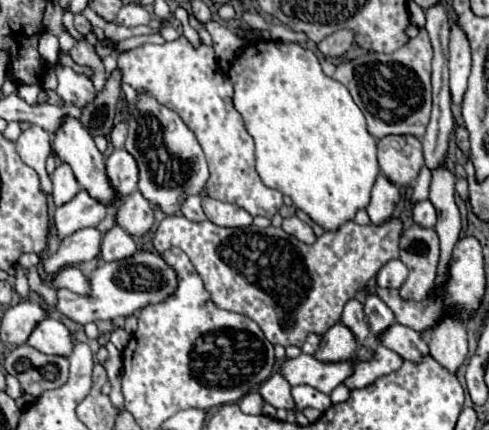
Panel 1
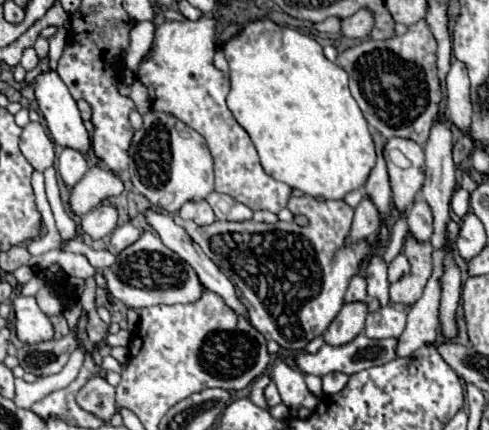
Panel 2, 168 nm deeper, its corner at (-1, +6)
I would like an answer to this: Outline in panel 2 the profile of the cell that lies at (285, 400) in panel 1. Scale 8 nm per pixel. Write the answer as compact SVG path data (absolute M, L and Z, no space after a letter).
M280 358L272 364L270 378L278 386L282 402L288 408L292 408L292 410L298 410L302 406L306 406L308 410L316 408L318 400L316 400L316 396L312 396L308 392L306 384L304 384L304 374L296 368L290 368L284 358Z

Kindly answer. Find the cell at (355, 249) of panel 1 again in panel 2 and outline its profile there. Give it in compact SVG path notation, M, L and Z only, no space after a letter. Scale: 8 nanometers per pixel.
M306 196L306 218L310 220L308 226L298 226L294 222L262 224L254 220L246 222L216 220L210 226L198 226L192 220L180 218L178 214L174 216L174 222L182 226L196 244L200 244L204 254L234 284L238 300L242 300L242 304L246 306L250 324L256 330L260 330L266 336L266 340L276 340L284 350L290 352L300 352L314 336L324 334L324 330L330 326L330 322L344 306L344 292L352 276L360 274L360 266L372 254L372 244L368 240L346 244L354 210L344 200L320 202L312 196Z

